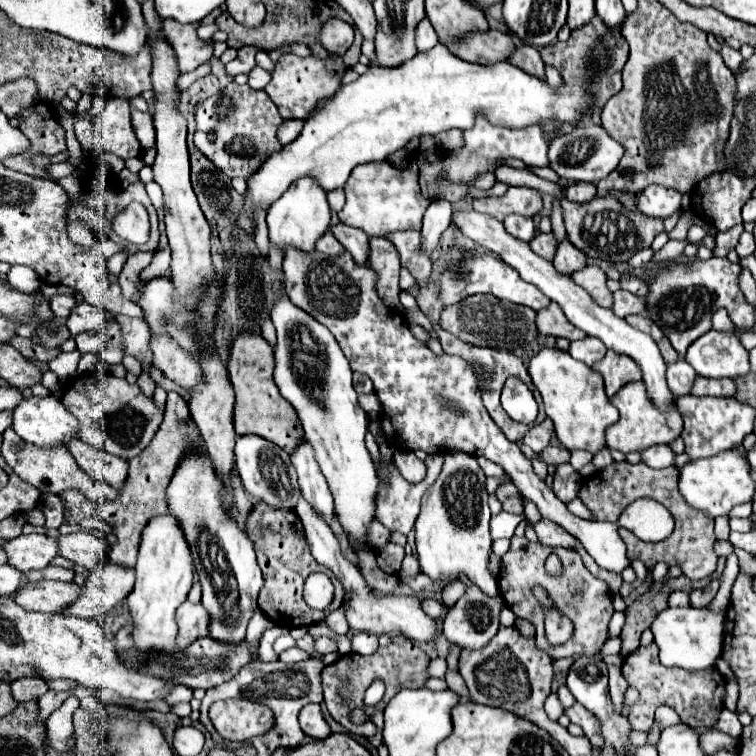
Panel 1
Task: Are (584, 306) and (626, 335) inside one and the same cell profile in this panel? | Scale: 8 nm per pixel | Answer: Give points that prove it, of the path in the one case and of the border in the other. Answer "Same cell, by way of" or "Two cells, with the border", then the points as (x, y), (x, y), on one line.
Same cell, by way of (624, 333)

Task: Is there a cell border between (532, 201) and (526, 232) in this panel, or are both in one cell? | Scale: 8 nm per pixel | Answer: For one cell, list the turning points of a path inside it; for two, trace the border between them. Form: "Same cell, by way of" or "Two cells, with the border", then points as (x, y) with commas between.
Two cells, with the border (503, 221), (507, 215), (513, 213), (533, 218)

